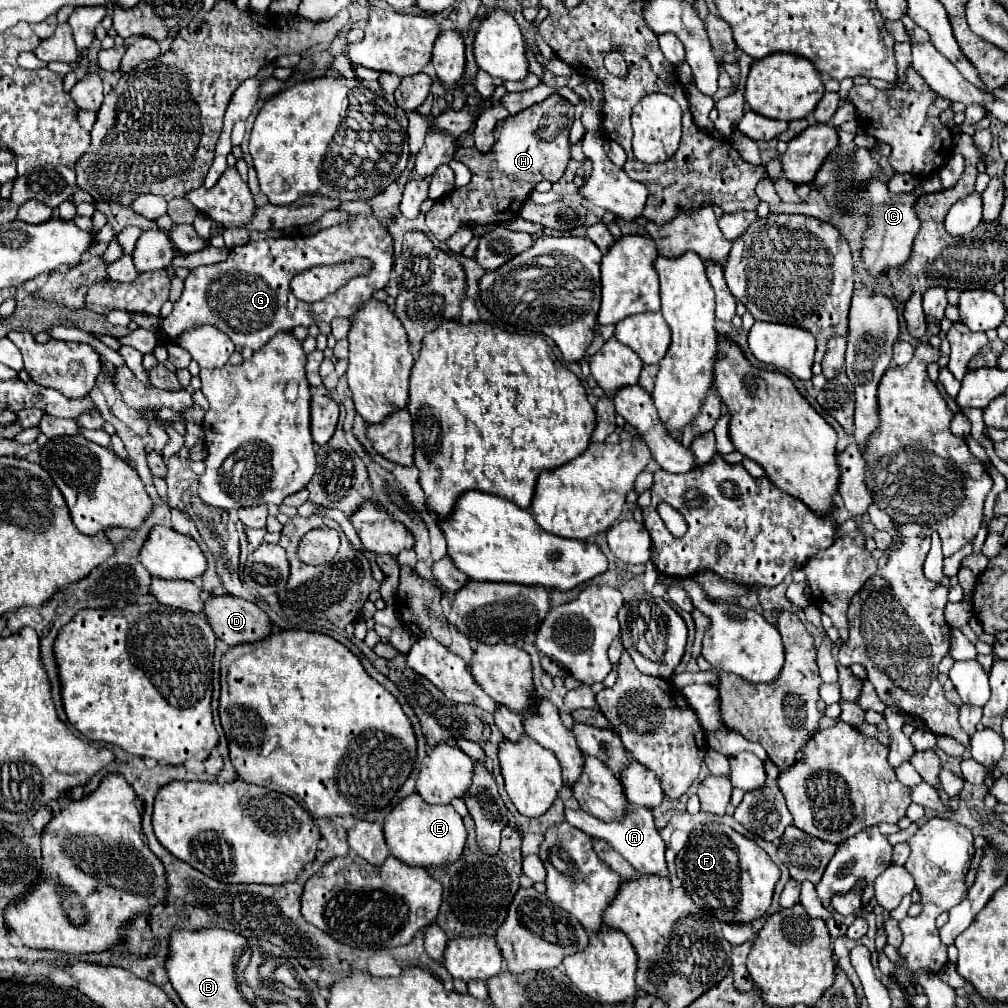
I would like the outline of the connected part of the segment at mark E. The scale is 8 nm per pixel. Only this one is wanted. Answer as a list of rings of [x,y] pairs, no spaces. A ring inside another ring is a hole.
[[[412,793],[404,797],[390,813],[384,817],[384,837],[390,849],[390,855],[396,859],[416,865],[416,867],[430,867],[430,865],[444,865],[454,863],[466,841],[466,829],[462,817],[448,805],[430,805],[420,795]]]

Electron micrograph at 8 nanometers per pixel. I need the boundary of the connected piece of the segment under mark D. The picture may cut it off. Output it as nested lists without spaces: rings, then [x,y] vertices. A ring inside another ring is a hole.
[[[210,595],[202,613],[214,635],[230,647],[270,635],[272,623],[268,615],[256,603],[234,595]]]

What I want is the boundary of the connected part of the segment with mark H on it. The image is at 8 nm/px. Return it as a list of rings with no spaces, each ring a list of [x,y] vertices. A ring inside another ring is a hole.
[[[550,95],[542,103],[500,121],[496,125],[496,143],[490,153],[480,155],[474,147],[460,147],[454,159],[470,169],[472,179],[466,187],[458,187],[438,199],[426,213],[426,225],[434,237],[446,241],[460,227],[500,225],[518,217],[522,205],[542,179],[556,183],[564,175],[570,161],[568,131],[572,123],[574,105],[560,95]]]

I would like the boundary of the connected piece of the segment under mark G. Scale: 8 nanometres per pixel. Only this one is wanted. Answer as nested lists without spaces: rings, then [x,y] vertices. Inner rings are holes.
[[[358,215],[348,225],[334,225],[314,235],[250,241],[242,247],[234,247],[226,261],[190,271],[184,281],[182,297],[174,303],[174,311],[162,319],[162,333],[170,343],[178,343],[182,333],[208,323],[226,333],[236,347],[250,347],[256,351],[280,331],[292,331],[298,325],[310,327],[318,321],[330,323],[334,317],[354,317],[366,301],[372,299],[372,293],[384,289],[390,281],[392,253],[392,237],[374,215]],[[356,257],[364,257],[372,263],[370,273],[352,277],[322,301],[306,303],[290,293],[290,281],[298,273],[320,265],[350,263]]]

